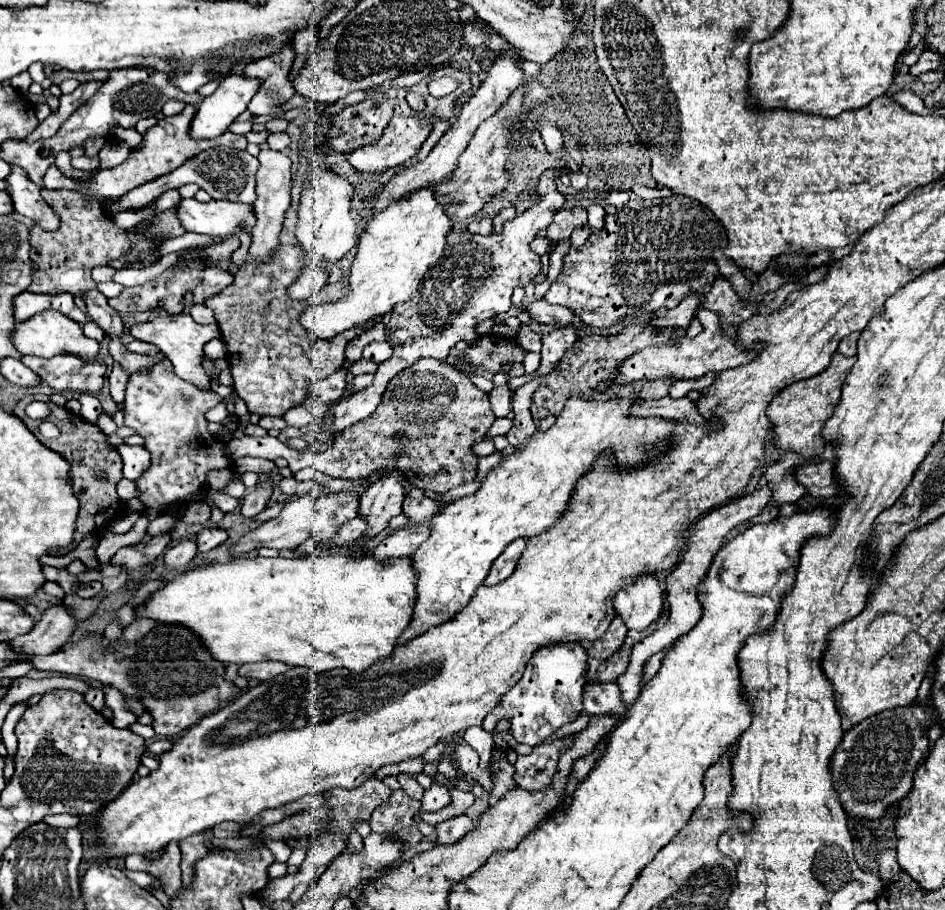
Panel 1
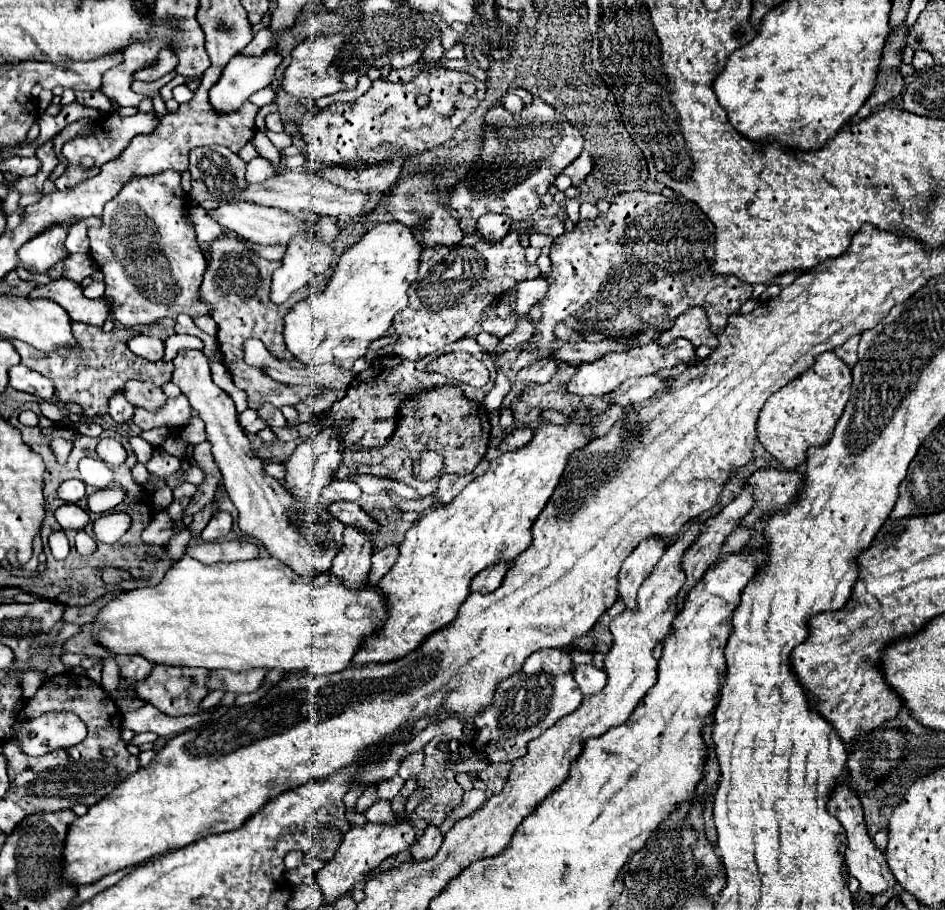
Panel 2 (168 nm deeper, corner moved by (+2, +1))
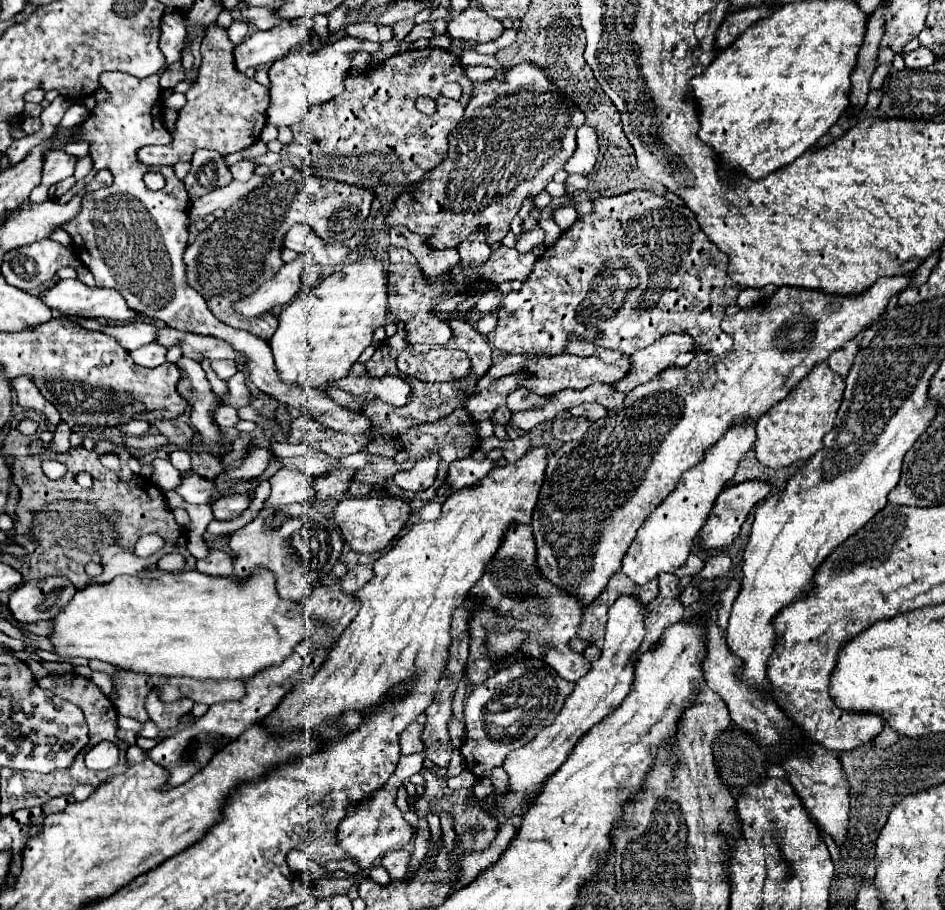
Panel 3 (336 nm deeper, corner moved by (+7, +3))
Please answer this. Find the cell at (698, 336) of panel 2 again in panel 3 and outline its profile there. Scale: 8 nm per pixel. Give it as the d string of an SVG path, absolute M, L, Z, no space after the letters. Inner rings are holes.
M672 332L672 334L662 336L652 346L632 354L632 358L630 358L632 368L630 368L628 376L624 376L618 384L614 384L614 388L628 394L636 386L650 380L650 378L646 378L646 374L654 376L660 370L674 366L674 360L678 358L678 354L690 352L692 348L696 348L696 340L692 336L688 336L686 332Z

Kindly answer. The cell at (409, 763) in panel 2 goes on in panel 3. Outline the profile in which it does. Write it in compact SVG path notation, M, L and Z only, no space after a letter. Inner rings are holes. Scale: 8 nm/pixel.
M412 722L406 730L404 736L400 736L400 744L402 744L402 754L414 754L414 752L422 752L424 746L420 744L420 736L422 736L424 724Z

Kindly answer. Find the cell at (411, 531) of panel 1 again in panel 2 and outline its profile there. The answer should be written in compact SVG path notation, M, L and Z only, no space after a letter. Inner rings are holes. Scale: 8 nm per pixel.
M387 546L385 550L379 550L373 554L373 564L371 564L371 570L369 570L369 582L371 584L377 584L385 572L389 572L389 568L395 564L397 560L397 546Z

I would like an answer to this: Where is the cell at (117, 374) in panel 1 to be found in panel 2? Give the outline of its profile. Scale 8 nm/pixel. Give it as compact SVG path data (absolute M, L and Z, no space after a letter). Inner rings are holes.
M115 394L109 402L109 416L115 422L131 422L133 418L133 406L125 400L123 394Z

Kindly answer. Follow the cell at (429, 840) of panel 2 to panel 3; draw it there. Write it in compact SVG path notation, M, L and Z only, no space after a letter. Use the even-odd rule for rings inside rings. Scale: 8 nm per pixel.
M392 850L382 858L382 866L390 872L392 880L400 880L408 872L408 862L410 862L410 852L408 850Z

